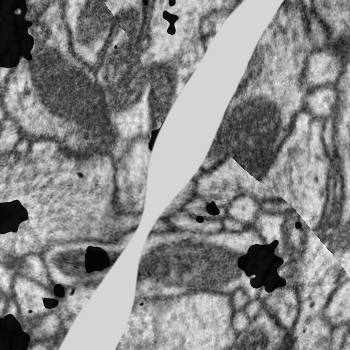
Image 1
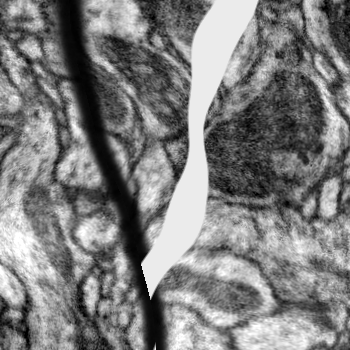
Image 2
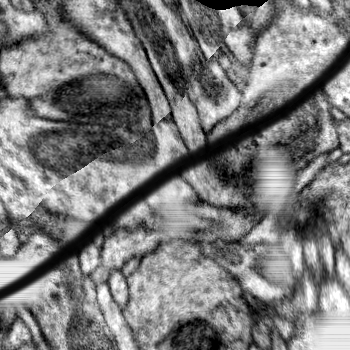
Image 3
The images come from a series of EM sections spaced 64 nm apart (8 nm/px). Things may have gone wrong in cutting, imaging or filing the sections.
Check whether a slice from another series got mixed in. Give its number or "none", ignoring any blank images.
none

